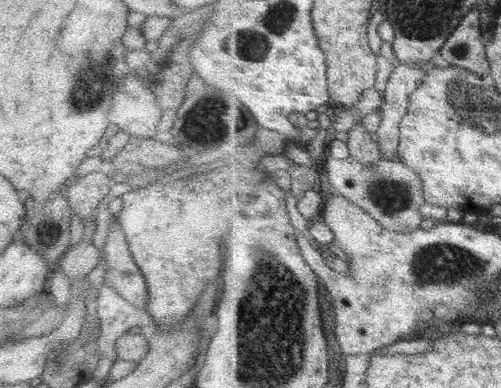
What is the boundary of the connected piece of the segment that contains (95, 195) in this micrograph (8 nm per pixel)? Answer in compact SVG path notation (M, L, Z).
M96 170L92 173L78 177L76 184L68 188L68 192L63 192L68 200L70 210L76 216L85 222L93 212L96 206L108 199L108 189L111 180L106 174Z

